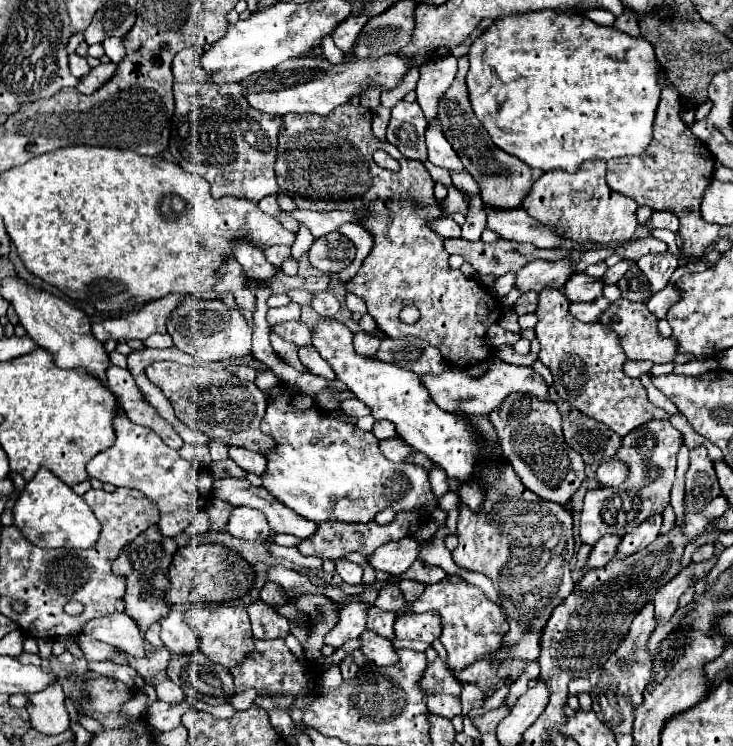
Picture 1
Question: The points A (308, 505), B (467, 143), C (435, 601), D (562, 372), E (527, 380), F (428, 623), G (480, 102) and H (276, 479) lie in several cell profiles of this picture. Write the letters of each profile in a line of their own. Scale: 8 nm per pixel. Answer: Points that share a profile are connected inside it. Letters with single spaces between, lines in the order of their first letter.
A H
B
C
D
E
F
G

